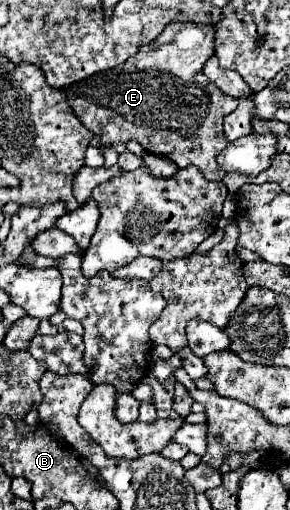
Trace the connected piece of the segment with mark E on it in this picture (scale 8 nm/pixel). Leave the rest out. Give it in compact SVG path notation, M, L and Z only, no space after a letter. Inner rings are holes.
M175 22L159 34L157 42L151 42L151 46L141 46L141 50L137 50L137 54L133 58L127 58L121 66L93 74L77 84L61 88L61 92L67 96L73 114L77 114L77 118L81 118L81 122L93 134L99 134L101 148L137 140L145 152L165 156L177 162L179 168L197 166L205 180L223 180L225 172L219 168L215 158L229 146L223 134L223 118L237 108L237 98L223 94L201 72L205 60L213 54L213 36L215 30L209 24Z

